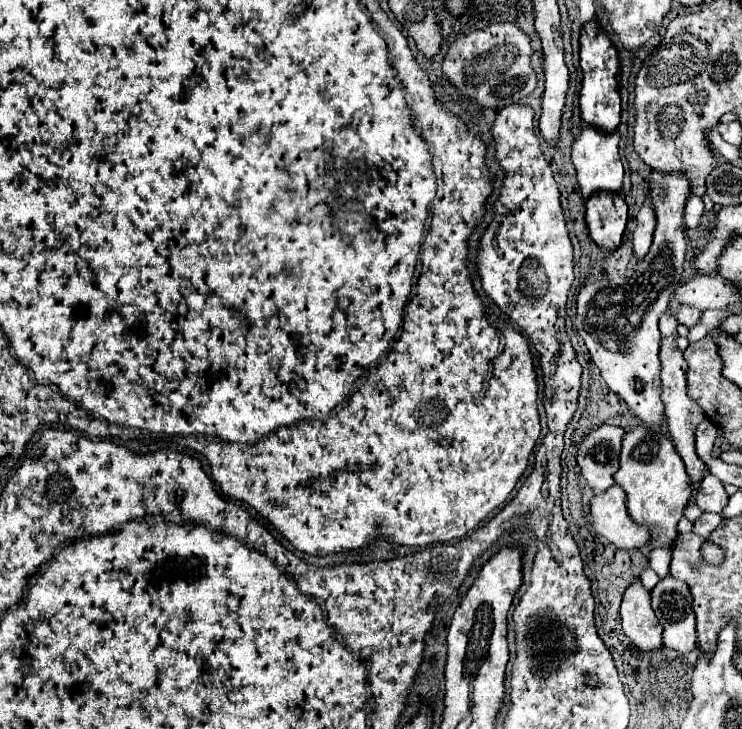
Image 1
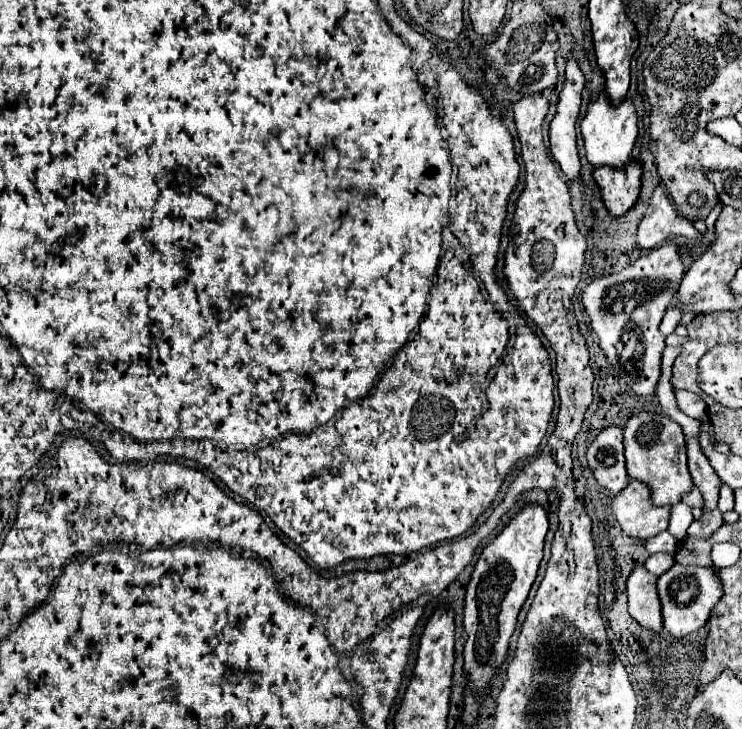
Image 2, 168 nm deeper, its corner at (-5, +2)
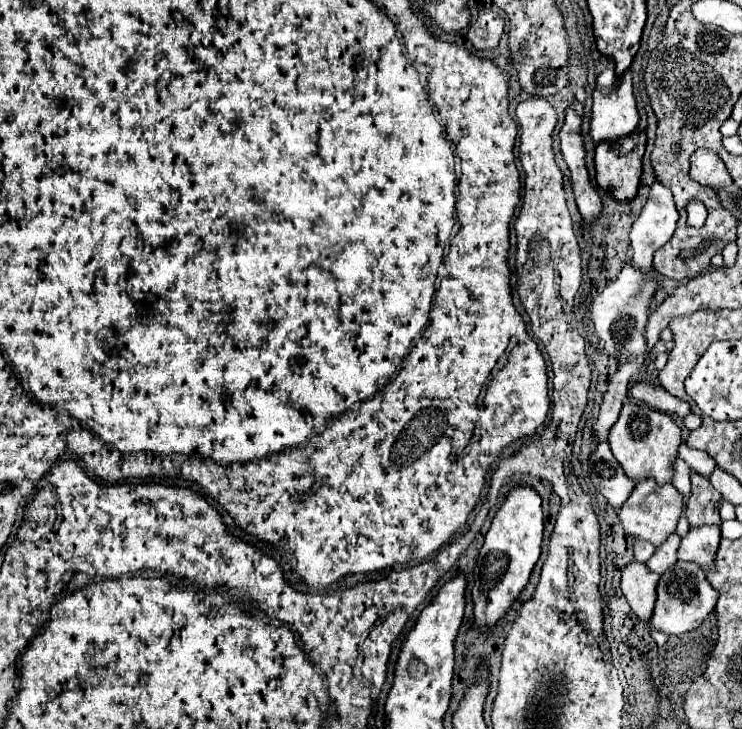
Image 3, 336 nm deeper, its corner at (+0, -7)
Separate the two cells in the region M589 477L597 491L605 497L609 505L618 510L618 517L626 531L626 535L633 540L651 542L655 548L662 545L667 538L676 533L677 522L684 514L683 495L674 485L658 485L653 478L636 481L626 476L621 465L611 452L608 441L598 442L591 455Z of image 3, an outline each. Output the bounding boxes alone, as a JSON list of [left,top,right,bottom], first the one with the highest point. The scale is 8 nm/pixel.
[[589,441,635,510],[618,478,684,548]]

